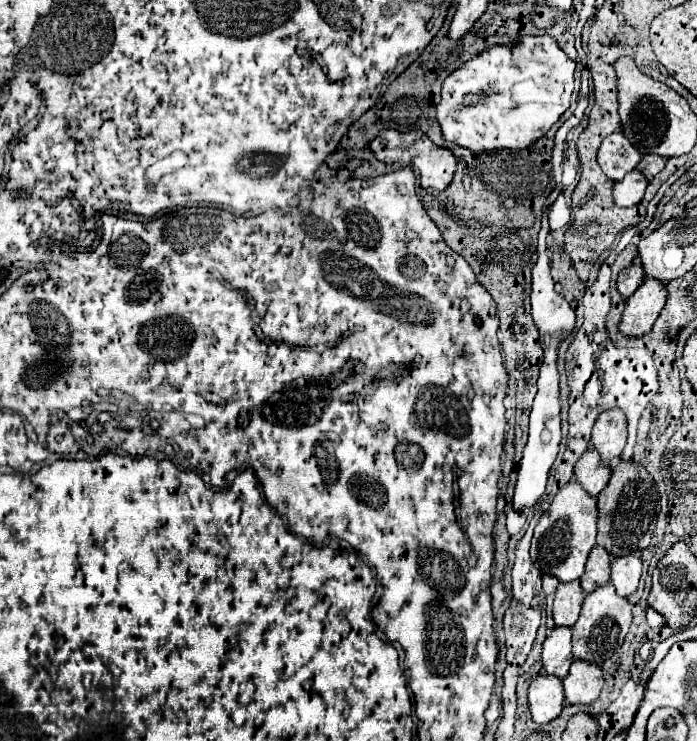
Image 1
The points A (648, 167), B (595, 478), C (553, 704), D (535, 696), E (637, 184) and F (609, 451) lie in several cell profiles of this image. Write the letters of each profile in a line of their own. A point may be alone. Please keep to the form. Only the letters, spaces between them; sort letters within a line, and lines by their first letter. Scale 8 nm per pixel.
A
B
C D
E
F

